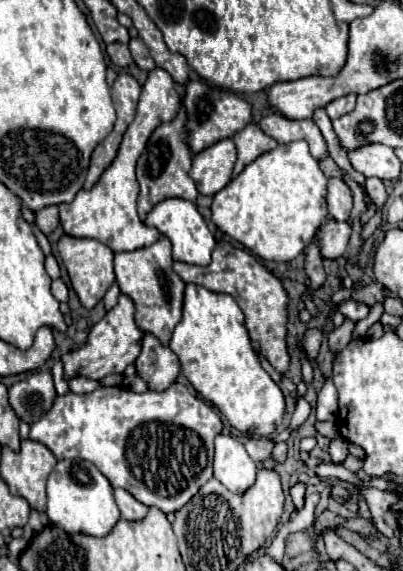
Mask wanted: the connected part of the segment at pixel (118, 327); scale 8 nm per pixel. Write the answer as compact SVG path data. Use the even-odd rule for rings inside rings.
M120 294L118 304L110 312L106 312L106 316L98 324L94 324L94 328L90 330L86 346L82 346L76 352L68 352L68 354L62 356L66 380L76 376L76 374L84 374L88 378L102 380L106 374L124 372L124 368L140 356L142 338L144 338L144 332L136 326L134 312L136 312L134 300L126 294Z

